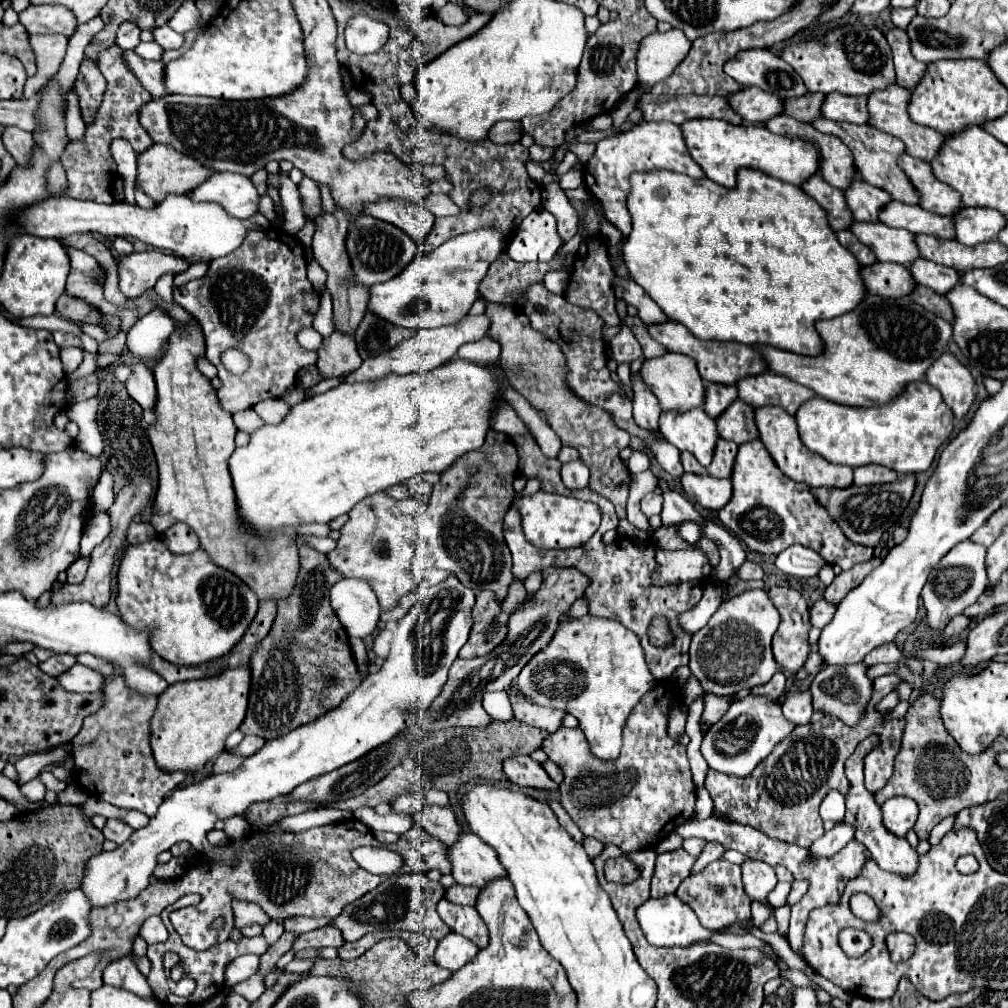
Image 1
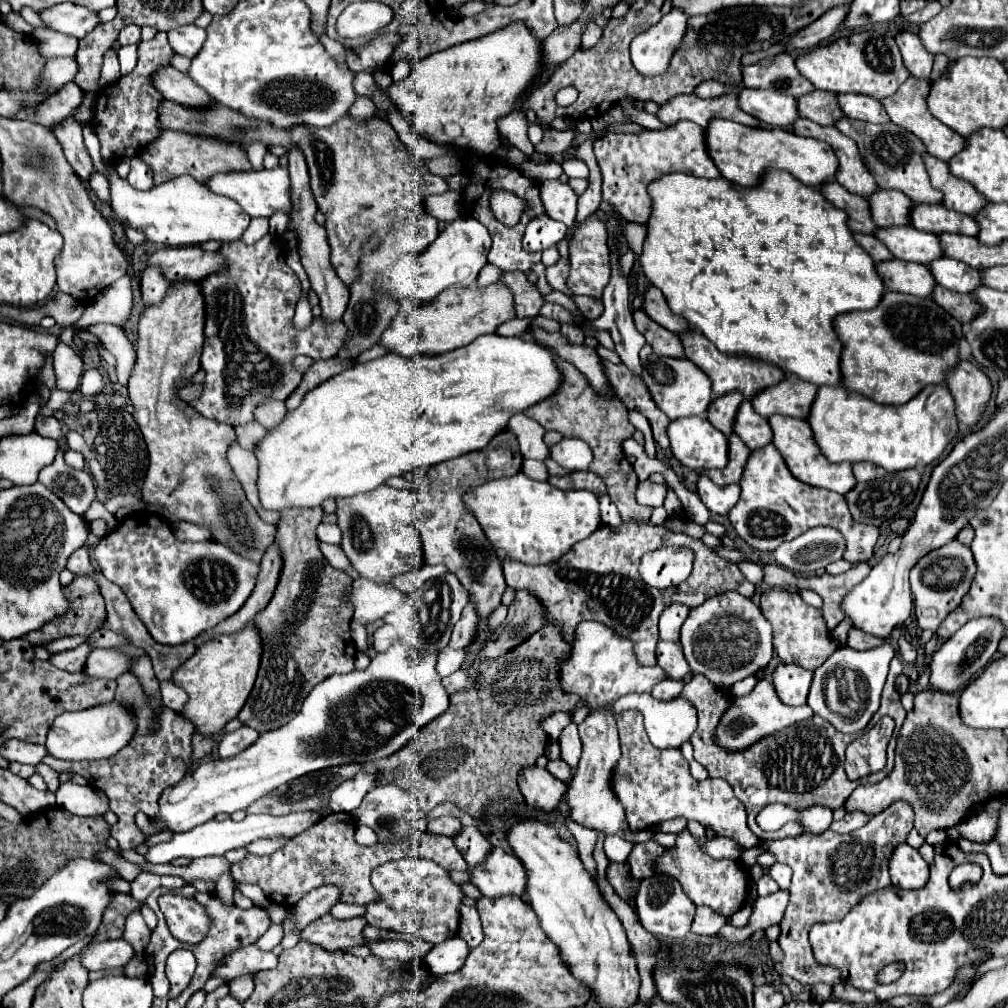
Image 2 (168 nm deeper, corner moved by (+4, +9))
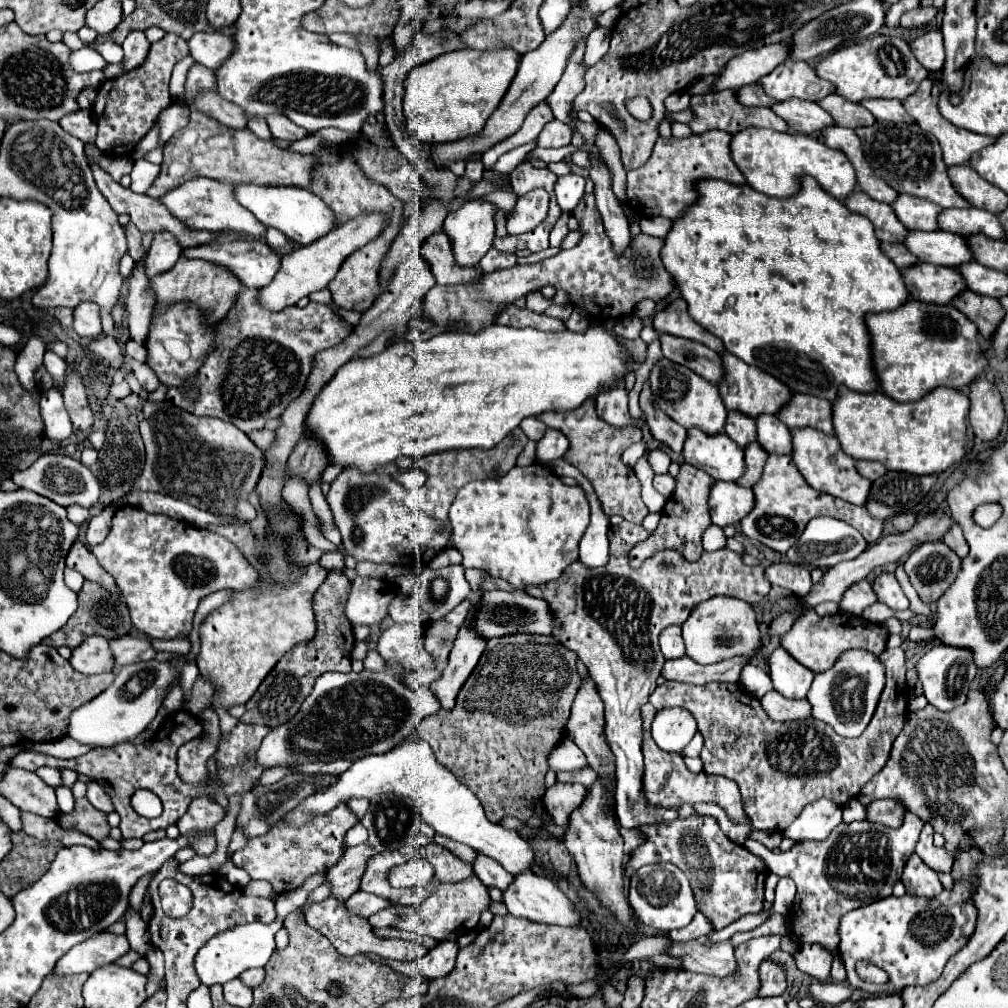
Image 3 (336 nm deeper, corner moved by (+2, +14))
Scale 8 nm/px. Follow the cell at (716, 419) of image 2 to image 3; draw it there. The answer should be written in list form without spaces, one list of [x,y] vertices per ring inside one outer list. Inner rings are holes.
[[[730,410],[726,416],[726,424],[724,424],[724,432],[740,446],[744,448],[750,442],[756,442],[756,426],[754,420],[742,412],[734,412]]]

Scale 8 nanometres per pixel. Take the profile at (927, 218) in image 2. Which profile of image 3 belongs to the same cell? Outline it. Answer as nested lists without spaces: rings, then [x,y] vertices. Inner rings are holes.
[[[944,208],[938,214],[938,228],[960,236],[982,232],[990,238],[1004,238],[1004,230],[996,214],[980,208]]]

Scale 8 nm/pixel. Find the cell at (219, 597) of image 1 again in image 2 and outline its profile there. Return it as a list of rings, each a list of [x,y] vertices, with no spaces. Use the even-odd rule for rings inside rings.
[[[132,513],[122,519],[112,533],[108,533],[96,547],[94,559],[100,565],[104,577],[116,583],[134,607],[134,613],[146,625],[156,643],[180,645],[194,639],[198,633],[214,627],[222,619],[236,613],[248,595],[254,591],[258,565],[242,555],[236,555],[228,545],[216,541],[178,541],[170,529],[170,523],[154,513]]]

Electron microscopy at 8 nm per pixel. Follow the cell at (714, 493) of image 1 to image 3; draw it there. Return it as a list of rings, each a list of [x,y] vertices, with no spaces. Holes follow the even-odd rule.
[[[716,480],[710,488],[710,516],[716,526],[736,524],[754,506],[754,494],[750,488],[742,488],[736,482]]]

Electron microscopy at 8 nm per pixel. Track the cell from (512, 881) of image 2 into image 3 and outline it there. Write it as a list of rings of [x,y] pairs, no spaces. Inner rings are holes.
[[[524,870],[514,876],[512,884],[502,892],[504,904],[510,914],[532,920],[532,922],[542,922],[542,924],[560,924],[560,926],[578,926],[580,916],[574,910],[572,902],[560,892],[560,888],[546,876],[534,874],[530,870]]]

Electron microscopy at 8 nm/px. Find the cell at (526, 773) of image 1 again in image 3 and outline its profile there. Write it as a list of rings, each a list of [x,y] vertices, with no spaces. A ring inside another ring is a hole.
[[[556,782],[554,786],[546,788],[542,796],[542,808],[556,826],[566,826],[566,814],[570,814],[570,810],[574,810],[578,804],[582,804],[584,796],[586,786]]]

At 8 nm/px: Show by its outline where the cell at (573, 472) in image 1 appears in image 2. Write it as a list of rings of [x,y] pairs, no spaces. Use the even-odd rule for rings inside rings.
[[[562,439],[550,447],[550,457],[570,471],[586,471],[592,463],[592,451],[580,439]]]

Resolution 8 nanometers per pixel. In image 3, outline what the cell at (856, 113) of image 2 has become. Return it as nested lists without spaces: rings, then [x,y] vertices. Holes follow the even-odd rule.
[[[866,98],[862,106],[874,114],[876,120],[886,120],[886,122],[914,122],[906,110],[902,108],[900,102],[896,100],[878,100],[878,98]]]

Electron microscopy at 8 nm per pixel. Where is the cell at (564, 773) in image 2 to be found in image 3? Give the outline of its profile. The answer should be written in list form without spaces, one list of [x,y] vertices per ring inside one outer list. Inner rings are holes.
[[[586,764],[582,766],[580,770],[572,770],[572,772],[558,772],[558,782],[578,782],[578,784],[584,784],[586,788],[590,786],[590,782],[594,782],[596,778],[596,772]]]

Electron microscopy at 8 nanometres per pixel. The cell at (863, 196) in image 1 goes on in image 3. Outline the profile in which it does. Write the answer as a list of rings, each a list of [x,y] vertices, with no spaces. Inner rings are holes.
[[[898,194],[890,206],[908,230],[938,230],[936,216],[942,208],[930,200],[912,194]]]

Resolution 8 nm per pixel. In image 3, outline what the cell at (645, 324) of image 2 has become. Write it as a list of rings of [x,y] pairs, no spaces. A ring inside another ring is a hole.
[[[662,334],[660,344],[662,344],[664,358],[694,370],[696,374],[700,374],[702,378],[706,378],[714,384],[718,384],[722,380],[720,356],[714,350],[710,350],[708,346],[698,344],[694,340],[680,338],[680,336],[672,336],[672,334]]]

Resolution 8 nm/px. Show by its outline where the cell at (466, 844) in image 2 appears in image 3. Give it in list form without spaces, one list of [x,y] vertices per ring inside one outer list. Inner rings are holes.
[[[478,854],[474,858],[474,874],[488,886],[498,886],[500,890],[504,890],[512,878],[508,878],[508,872],[502,868],[500,862],[494,862],[492,858],[488,858],[486,854]]]

